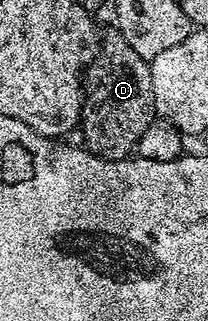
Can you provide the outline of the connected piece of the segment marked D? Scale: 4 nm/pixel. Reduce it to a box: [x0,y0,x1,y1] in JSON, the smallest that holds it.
[79,31,155,161]

